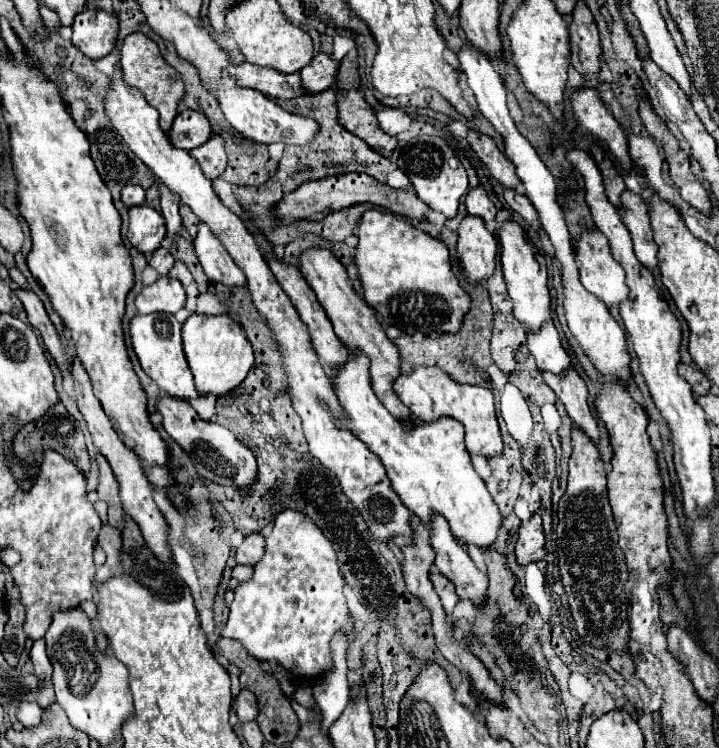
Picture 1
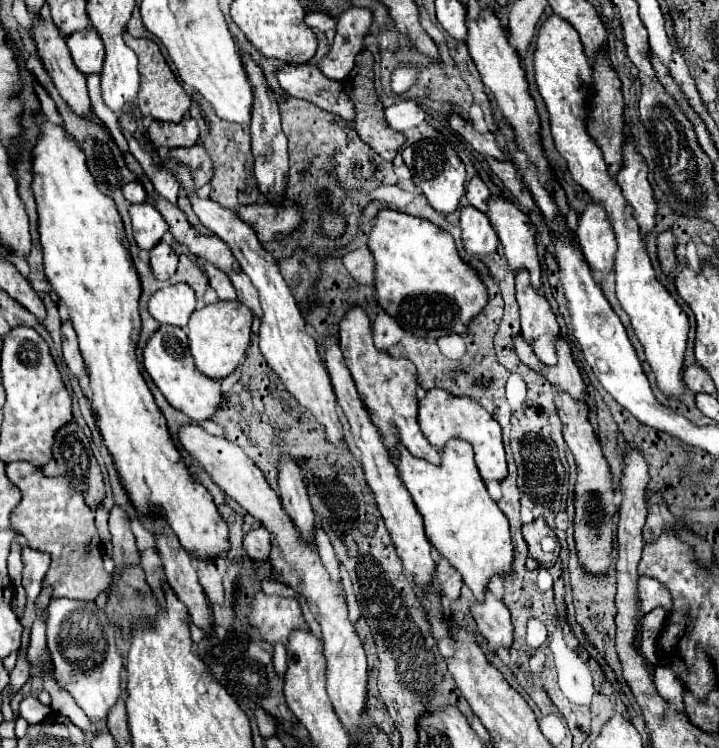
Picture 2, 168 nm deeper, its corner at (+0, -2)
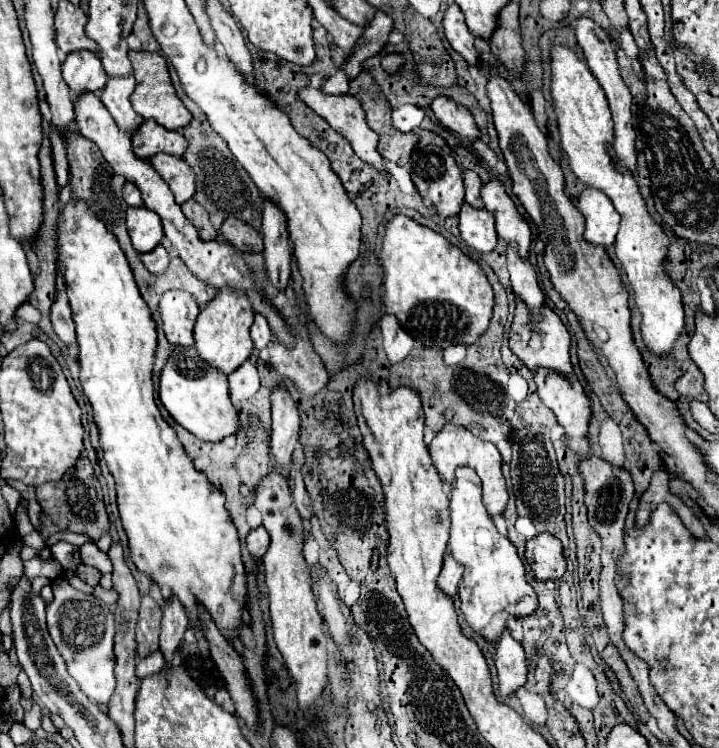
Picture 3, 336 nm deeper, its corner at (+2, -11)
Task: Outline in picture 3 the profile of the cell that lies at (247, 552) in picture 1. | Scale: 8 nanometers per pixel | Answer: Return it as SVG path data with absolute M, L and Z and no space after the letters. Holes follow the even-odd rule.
M258 527L258 529L250 531L248 537L246 537L246 547L248 547L248 551L254 559L264 557L264 553L268 551L268 545L270 545L270 535L264 527Z

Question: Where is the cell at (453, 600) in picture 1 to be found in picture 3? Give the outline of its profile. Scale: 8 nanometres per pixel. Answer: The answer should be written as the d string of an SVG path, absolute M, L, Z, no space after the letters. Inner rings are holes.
M450 555L444 557L444 567L442 567L442 573L438 577L438 587L448 595L448 597L454 597L458 593L458 583L464 575L464 567L460 563L456 563Z

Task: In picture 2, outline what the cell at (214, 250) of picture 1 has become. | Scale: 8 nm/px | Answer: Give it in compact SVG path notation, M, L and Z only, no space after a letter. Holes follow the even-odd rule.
M234 272L234 274L228 274L228 276L230 276L230 280L232 280L232 284L234 284L236 292L238 292L238 300L242 304L246 304L254 312L254 316L258 320L262 320L262 308L260 308L260 300L258 300L258 290L252 286L250 278L244 272Z

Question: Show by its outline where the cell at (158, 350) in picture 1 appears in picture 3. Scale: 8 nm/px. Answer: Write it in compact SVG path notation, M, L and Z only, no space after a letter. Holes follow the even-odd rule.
M176 347L160 373L160 401L166 411L202 441L220 441L238 431L236 409L228 395L228 379L202 361L194 347Z

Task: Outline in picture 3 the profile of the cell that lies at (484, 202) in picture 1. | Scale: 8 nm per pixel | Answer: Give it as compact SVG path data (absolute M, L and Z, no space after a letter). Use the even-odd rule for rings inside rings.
M464 171L464 187L466 187L466 203L476 209L484 209L484 201L480 199L482 181L474 171Z

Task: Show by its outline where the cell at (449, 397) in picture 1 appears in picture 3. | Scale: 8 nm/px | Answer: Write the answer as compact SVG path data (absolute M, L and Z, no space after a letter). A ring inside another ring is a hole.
M444 425L440 429L440 433L434 433L434 439L430 441L428 445L428 451L430 451L430 457L432 457L432 463L436 465L438 473L442 479L446 479L448 483L454 481L454 469L456 467L462 467L462 465L468 465L472 467L478 477L482 479L482 487L484 487L484 505L488 509L490 515L498 515L504 511L506 503L508 503L508 491L506 491L506 481L504 481L504 475L502 475L502 457L500 457L500 451L494 447L494 443L490 441L484 441L480 437L476 437L472 431L468 431L466 427L460 427L460 425Z

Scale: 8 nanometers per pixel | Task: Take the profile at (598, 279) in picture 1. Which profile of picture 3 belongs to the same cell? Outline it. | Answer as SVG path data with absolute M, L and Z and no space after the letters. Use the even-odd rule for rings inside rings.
M584 189L578 195L576 207L586 219L584 239L592 245L610 249L620 225L620 215L614 209L612 201L598 189Z

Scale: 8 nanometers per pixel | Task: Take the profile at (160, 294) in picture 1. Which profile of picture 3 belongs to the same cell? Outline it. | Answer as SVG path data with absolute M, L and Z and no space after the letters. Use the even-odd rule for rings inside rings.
M168 291L160 299L162 329L170 343L192 345L192 327L198 317L198 305L194 297L186 291Z

